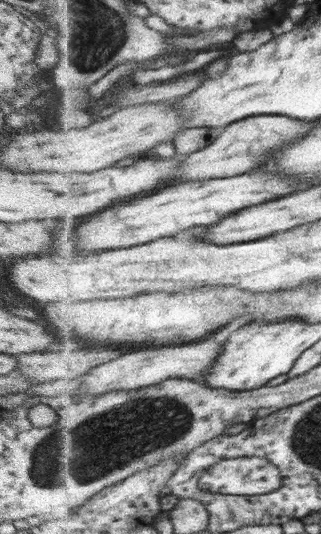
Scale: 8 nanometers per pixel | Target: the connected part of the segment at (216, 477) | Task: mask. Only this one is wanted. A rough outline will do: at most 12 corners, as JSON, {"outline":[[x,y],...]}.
{"outline":[[263,456],[216,461],[199,487],[231,496],[283,488],[282,470]]}

